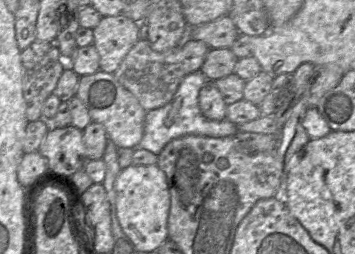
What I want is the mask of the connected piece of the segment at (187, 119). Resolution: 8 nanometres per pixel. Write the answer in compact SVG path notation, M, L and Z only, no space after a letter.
M200 70L191 73L182 80L175 96L168 104L148 111L145 118L144 135L136 148L148 150L159 156L170 141L187 135L213 138L235 136L238 133L237 125L228 119L212 121L205 118L201 113L199 108L199 93L207 82L208 79Z

